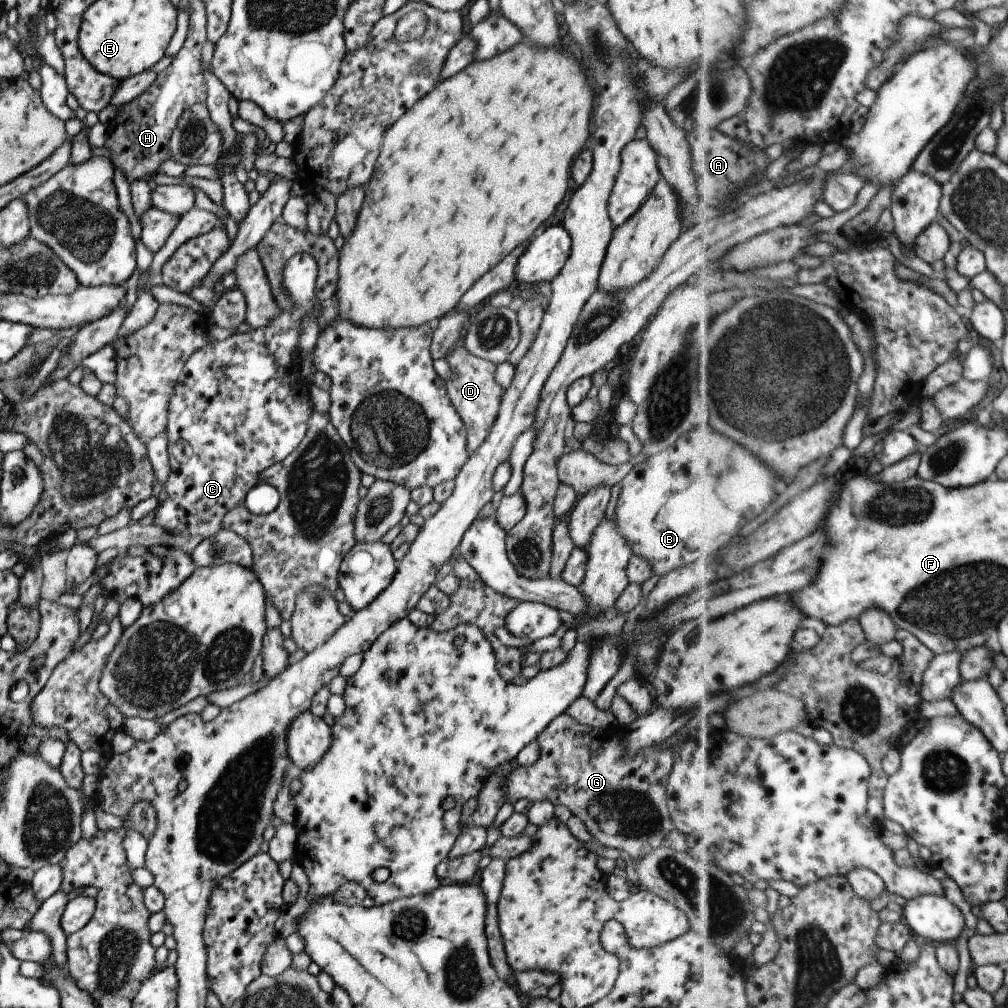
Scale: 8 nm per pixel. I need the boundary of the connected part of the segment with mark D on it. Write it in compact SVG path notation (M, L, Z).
M458 343L445 356L451 376L443 382L443 388L449 397L466 428L466 451L468 456L473 454L485 440L489 429L495 422L495 417L502 396L501 387L493 381L495 365L492 362L477 358Z

